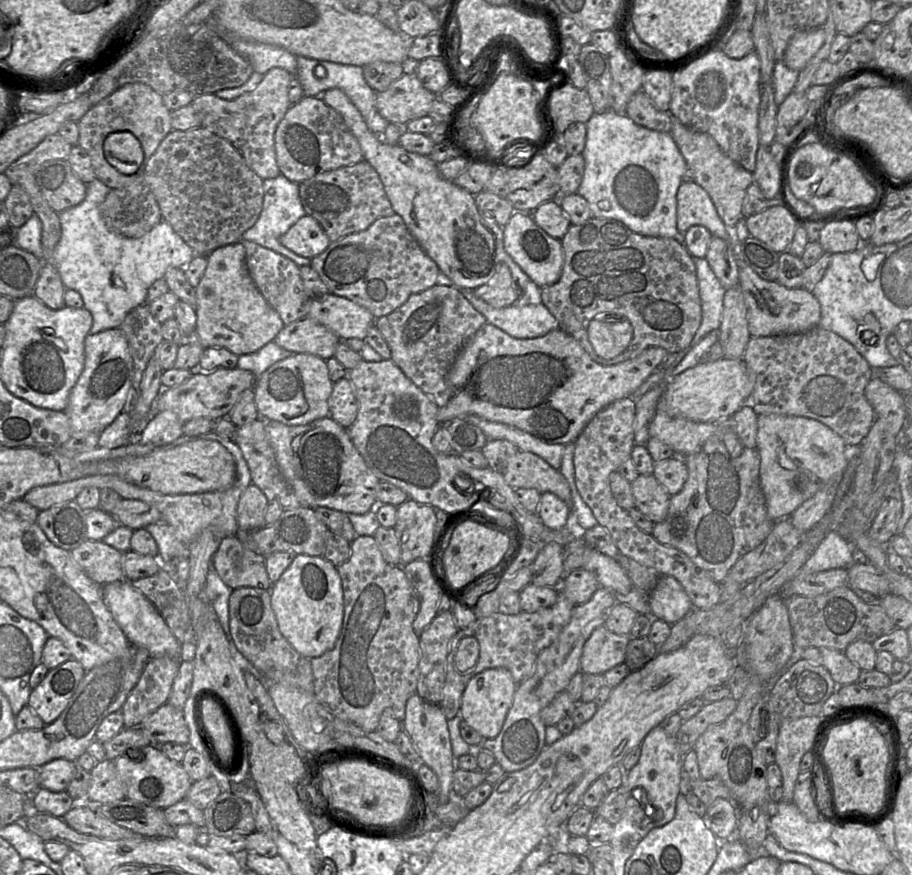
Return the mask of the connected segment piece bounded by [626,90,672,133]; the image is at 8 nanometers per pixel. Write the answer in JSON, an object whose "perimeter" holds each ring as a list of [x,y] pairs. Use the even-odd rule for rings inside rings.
{"perimeter":[[[643,90],[630,99],[626,115],[637,125],[659,132],[670,132],[672,128],[669,112],[659,110]]]}

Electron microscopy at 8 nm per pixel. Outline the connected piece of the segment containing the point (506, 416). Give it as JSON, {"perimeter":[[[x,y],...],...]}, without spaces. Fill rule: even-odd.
{"perimeter":[[[485,323],[480,329],[465,343],[459,351],[453,365],[448,373],[448,382],[452,389],[452,397],[448,403],[440,407],[437,412],[437,420],[440,423],[452,418],[464,418],[469,415],[477,415],[486,420],[499,422],[525,431],[548,444],[568,444],[574,443],[582,430],[592,420],[592,418],[603,408],[624,397],[632,397],[633,393],[641,384],[653,373],[655,368],[669,355],[661,347],[649,347],[635,358],[621,362],[612,366],[602,366],[594,362],[582,345],[571,335],[561,329],[548,332],[539,338],[518,339],[514,338],[498,327],[490,323]]]}

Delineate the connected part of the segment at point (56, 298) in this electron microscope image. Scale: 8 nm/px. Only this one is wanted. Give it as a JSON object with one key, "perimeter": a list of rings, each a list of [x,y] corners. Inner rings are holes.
{"perimeter":[[[50,264],[42,265],[33,295],[48,308],[59,310],[65,306],[65,286],[55,268]]]}

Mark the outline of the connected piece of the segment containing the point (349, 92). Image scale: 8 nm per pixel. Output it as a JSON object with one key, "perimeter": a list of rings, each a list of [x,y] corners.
{"perimeter":[[[296,56],[297,70],[295,77],[301,84],[305,96],[320,96],[327,90],[337,88],[342,90],[360,112],[368,129],[381,136],[388,122],[379,114],[376,108],[376,92],[366,83],[360,66],[344,65],[325,60]]]}

